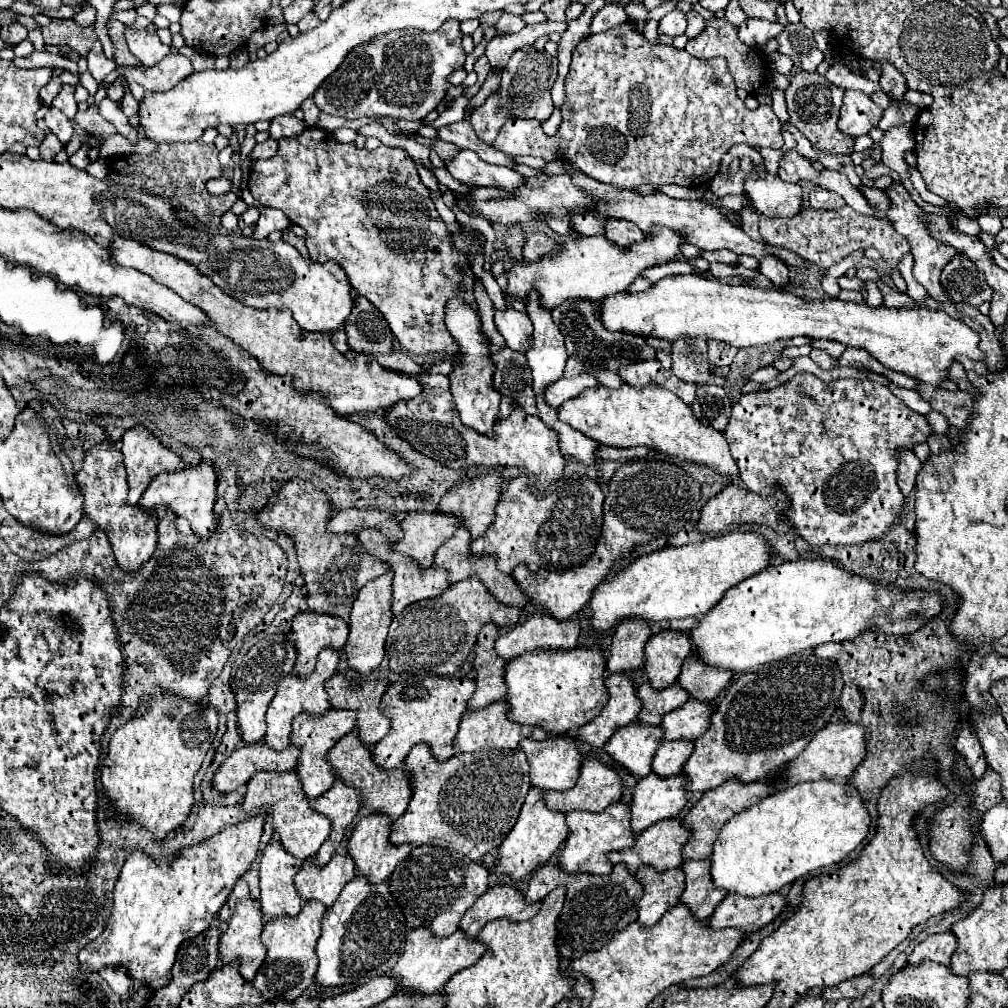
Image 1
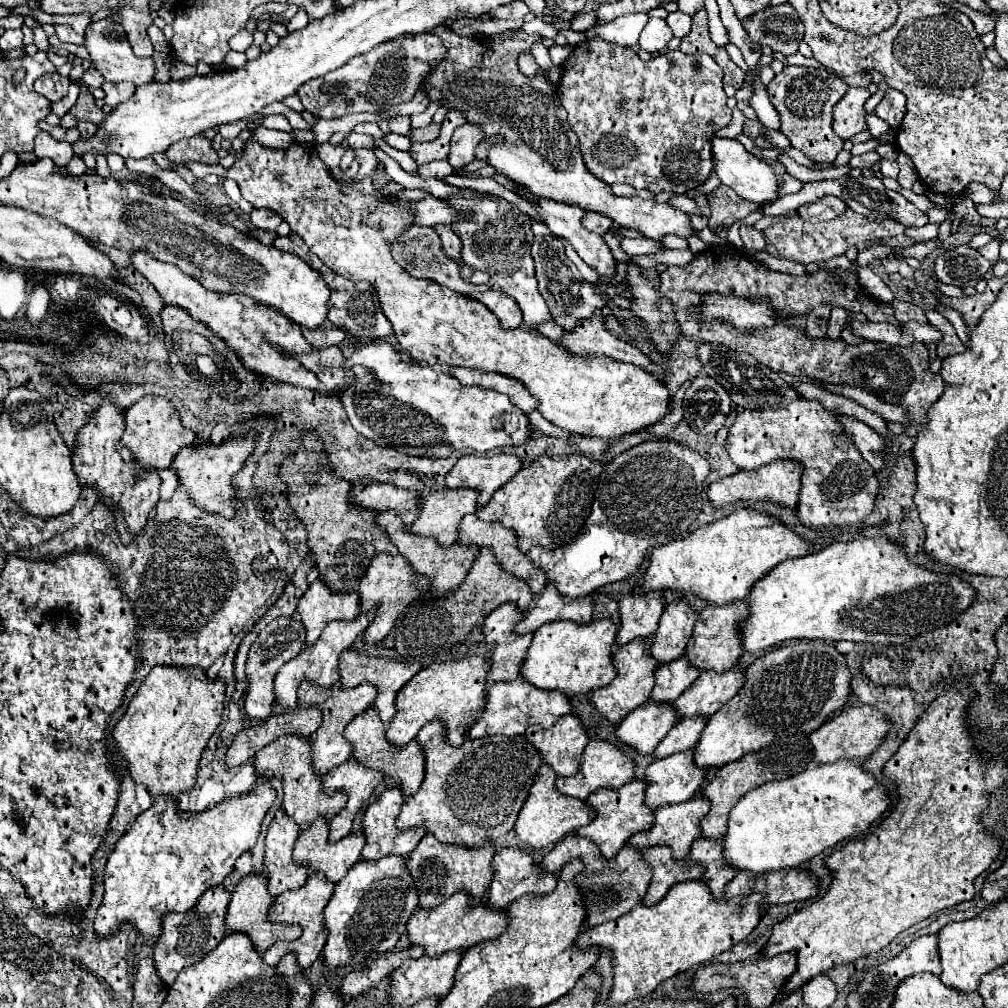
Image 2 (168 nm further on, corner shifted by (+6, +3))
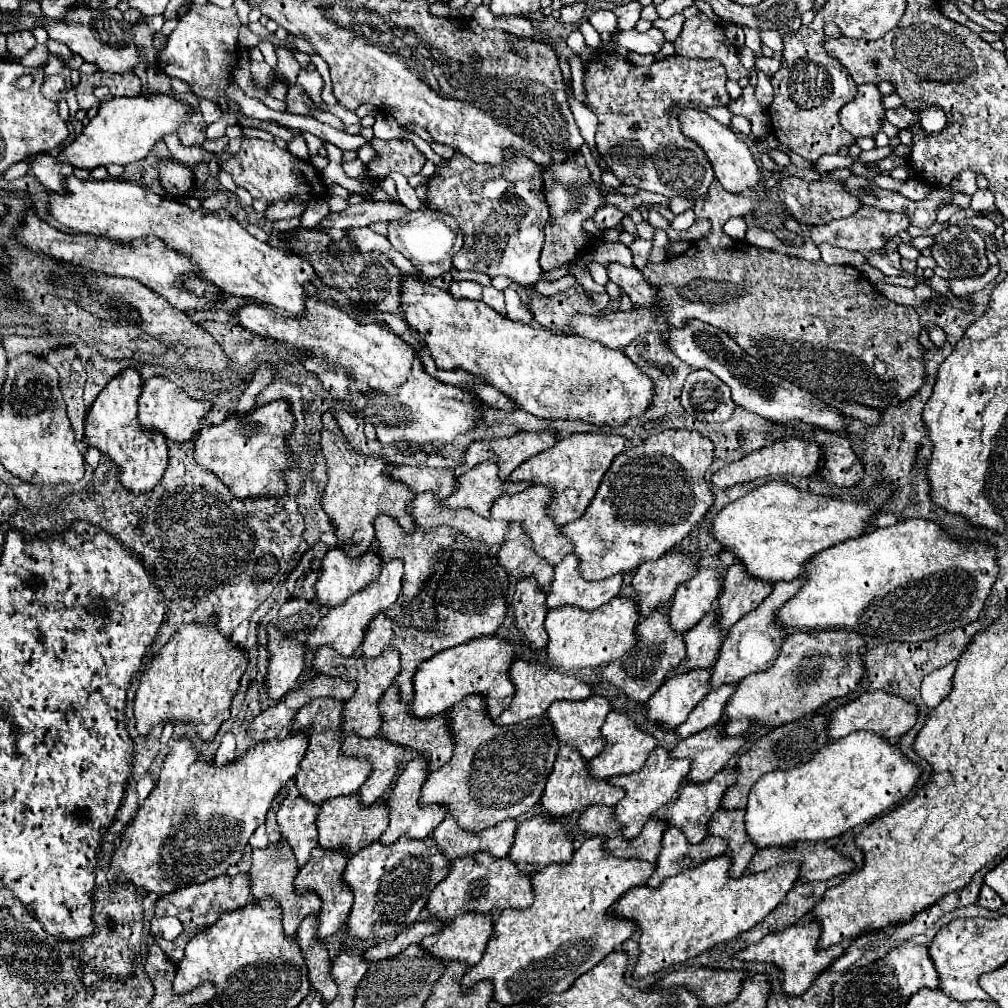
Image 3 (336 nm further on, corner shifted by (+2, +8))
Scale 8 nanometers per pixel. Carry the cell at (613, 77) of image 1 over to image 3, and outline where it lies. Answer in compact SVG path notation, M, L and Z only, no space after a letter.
M596 51L594 59L588 63L588 69L584 75L584 85L586 85L588 105L592 107L594 115L598 117L598 131L596 131L598 151L600 151L602 159L610 165L612 173L624 185L660 193L668 199L686 197L686 199L696 201L696 199L708 197L708 185L714 179L712 165L710 165L708 157L702 153L702 149L694 141L690 141L682 135L678 119L670 117L666 113L666 109L670 105L676 105L678 109L684 105L690 105L690 107L704 111L708 107L726 105L730 101L730 95L726 91L726 71L718 61L670 57L664 61L656 61L650 67L636 67L616 53Z

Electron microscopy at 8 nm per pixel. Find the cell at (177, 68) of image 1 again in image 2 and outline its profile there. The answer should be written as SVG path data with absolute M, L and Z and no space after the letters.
M98 20L92 22L86 28L86 40L84 46L90 52L90 58L96 66L96 70L104 76L104 80L110 82L132 82L134 86L142 86L142 84L150 84L154 80L154 72L156 72L156 64L152 58L138 58L132 52L132 46L128 44L128 40L124 38L124 30L120 26L118 20Z

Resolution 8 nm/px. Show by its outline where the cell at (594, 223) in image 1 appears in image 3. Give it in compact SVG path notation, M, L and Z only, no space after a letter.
M604 205L604 207L598 207L596 213L594 213L594 225L600 229L600 231L606 231L606 229L614 229L620 225L624 213L612 205Z

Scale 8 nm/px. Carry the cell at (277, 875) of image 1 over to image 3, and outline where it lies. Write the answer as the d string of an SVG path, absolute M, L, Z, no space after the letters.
M286 797L276 813L278 827L282 831L282 841L286 841L294 849L300 867L308 861L310 851L318 845L318 831L316 831L318 813L320 805L314 805L304 797L296 799Z

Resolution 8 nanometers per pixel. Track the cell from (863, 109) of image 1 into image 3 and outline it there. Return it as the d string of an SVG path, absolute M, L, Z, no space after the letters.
M864 83L858 85L856 99L842 107L840 125L854 137L874 137L886 119L884 111L878 87L874 83Z

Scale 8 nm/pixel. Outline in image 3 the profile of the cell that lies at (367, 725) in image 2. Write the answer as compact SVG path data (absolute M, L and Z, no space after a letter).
M390 685L390 689L382 695L380 701L380 709L382 709L382 729L380 735L392 743L398 745L406 745L410 749L420 751L428 763L430 763L430 771L436 771L438 767L446 765L452 757L454 751L454 741L452 741L452 733L450 733L450 719L446 713L442 713L440 717L410 717L410 711L406 705L402 705L402 701L398 701L398 685Z

